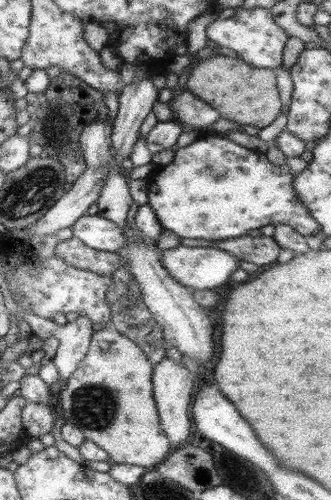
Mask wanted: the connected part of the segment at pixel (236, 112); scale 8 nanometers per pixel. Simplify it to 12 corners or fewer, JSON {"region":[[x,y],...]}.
{"region":[[201,59],[181,85],[223,119],[267,127],[281,103],[271,69]]}

